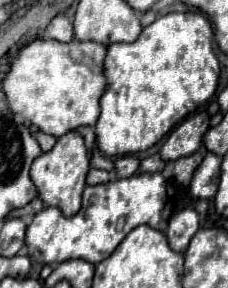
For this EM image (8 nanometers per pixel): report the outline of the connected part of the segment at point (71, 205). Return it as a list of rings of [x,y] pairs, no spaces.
[[[68,132],[58,138],[56,146],[50,152],[44,152],[34,160],[30,178],[38,188],[38,194],[46,206],[58,206],[64,216],[74,216],[82,208],[82,190],[86,186],[86,174],[90,170],[88,152],[84,140],[76,132]]]

